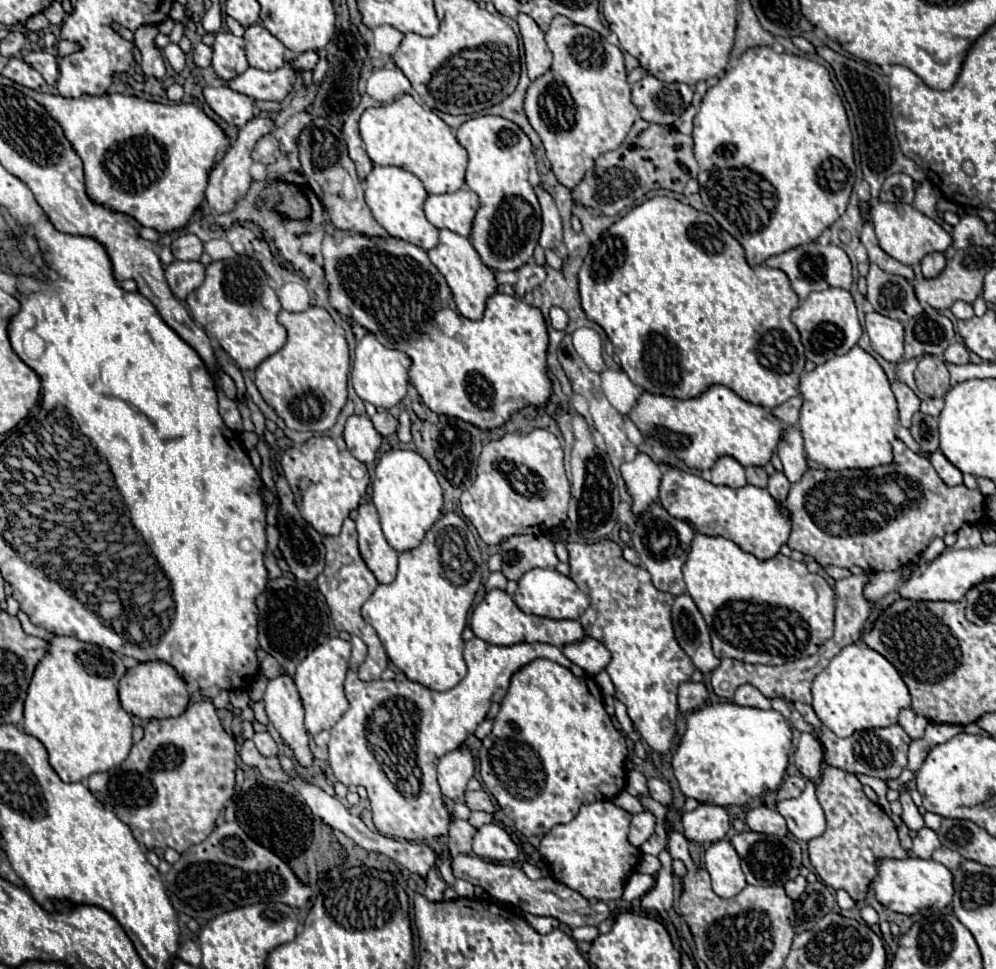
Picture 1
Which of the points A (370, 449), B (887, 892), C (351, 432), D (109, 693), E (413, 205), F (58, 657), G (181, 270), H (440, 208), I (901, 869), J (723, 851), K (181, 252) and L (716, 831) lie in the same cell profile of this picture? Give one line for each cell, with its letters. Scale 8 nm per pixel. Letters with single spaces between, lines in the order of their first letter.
A C
B I
D F
E
G
H
J
K
L

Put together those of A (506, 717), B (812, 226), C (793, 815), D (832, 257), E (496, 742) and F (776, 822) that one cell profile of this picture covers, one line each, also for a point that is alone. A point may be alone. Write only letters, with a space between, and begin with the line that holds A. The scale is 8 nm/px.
A E
B
C
D
F

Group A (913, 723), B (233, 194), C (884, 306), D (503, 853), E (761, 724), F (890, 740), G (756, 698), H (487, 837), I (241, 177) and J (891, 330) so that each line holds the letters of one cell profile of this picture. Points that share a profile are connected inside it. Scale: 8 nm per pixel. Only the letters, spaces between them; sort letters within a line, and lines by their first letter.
A
B I
C
D H
E
F
G
J

